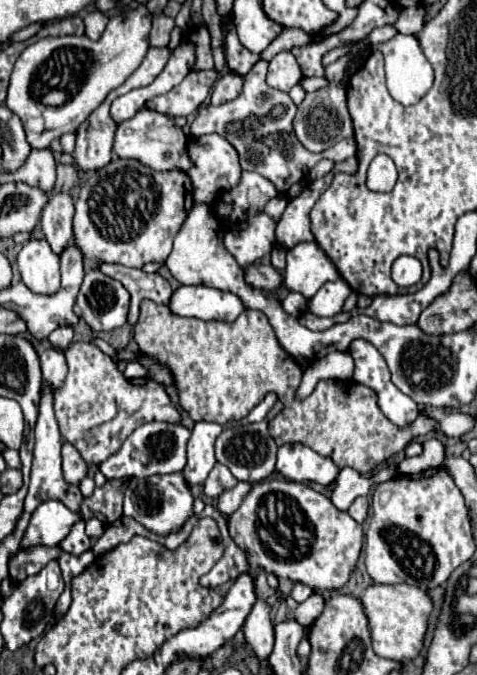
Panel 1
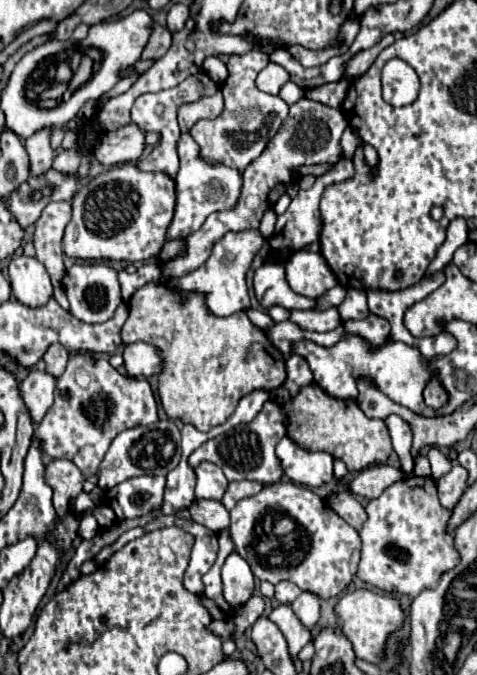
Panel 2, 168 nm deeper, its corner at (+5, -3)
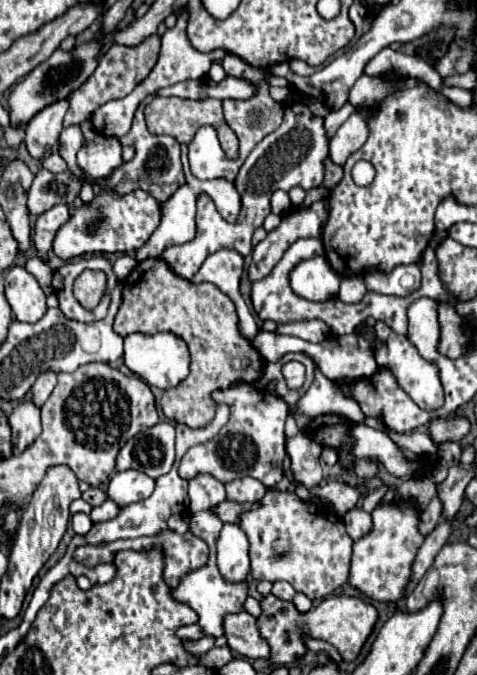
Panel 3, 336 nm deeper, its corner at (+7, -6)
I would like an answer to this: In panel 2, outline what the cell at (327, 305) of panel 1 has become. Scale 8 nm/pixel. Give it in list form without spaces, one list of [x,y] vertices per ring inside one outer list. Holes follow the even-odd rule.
[[[334,286],[332,290],[328,290],[328,294],[324,294],[324,298],[318,298],[318,310],[326,310],[326,308],[334,308],[338,306],[346,296],[346,288],[342,286]]]

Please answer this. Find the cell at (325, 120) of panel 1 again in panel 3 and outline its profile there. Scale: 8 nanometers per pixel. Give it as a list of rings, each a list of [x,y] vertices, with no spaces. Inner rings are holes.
[[[290,103],[286,107],[286,115],[282,125],[266,135],[248,155],[240,173],[234,179],[234,185],[242,197],[242,211],[238,215],[236,225],[224,221],[215,208],[214,203],[207,195],[200,195],[196,212],[196,237],[184,245],[172,245],[164,249],[162,259],[166,265],[182,279],[192,279],[192,275],[200,269],[204,259],[218,249],[236,249],[242,255],[252,251],[252,233],[264,223],[264,217],[270,213],[270,197],[276,189],[312,189],[322,183],[326,175],[324,161],[328,159],[328,137],[322,125],[322,117],[314,115],[304,103]]]

